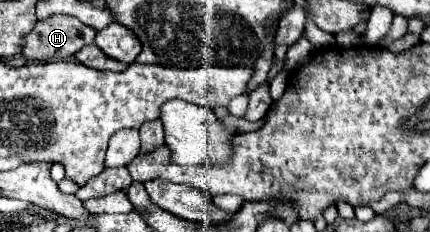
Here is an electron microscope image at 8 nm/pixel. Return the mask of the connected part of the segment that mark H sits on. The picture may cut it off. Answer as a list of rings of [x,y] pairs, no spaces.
[[[50,16],[38,20],[32,32],[24,36],[22,56],[38,62],[60,62],[72,58],[80,48],[94,44],[96,30],[74,16]]]

